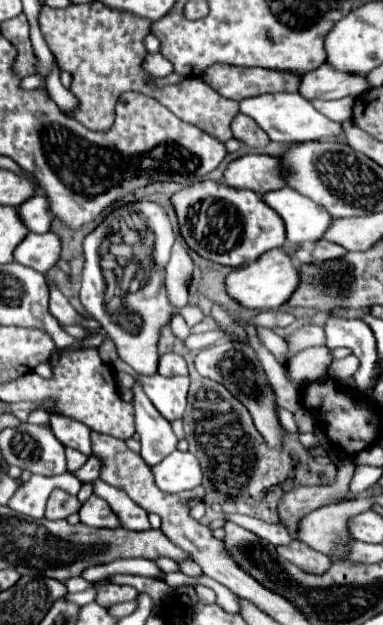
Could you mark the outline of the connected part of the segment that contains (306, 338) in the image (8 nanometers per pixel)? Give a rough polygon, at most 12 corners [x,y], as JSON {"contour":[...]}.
{"contour":[[319,326],[295,330],[289,342],[291,358],[303,348],[323,346]]}

